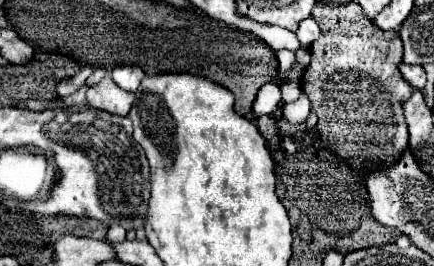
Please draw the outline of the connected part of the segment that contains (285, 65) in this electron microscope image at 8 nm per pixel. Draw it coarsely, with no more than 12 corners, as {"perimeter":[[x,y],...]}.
{"perimeter":[[280,51],[280,81],[288,75],[296,65],[296,57],[290,51]]}

